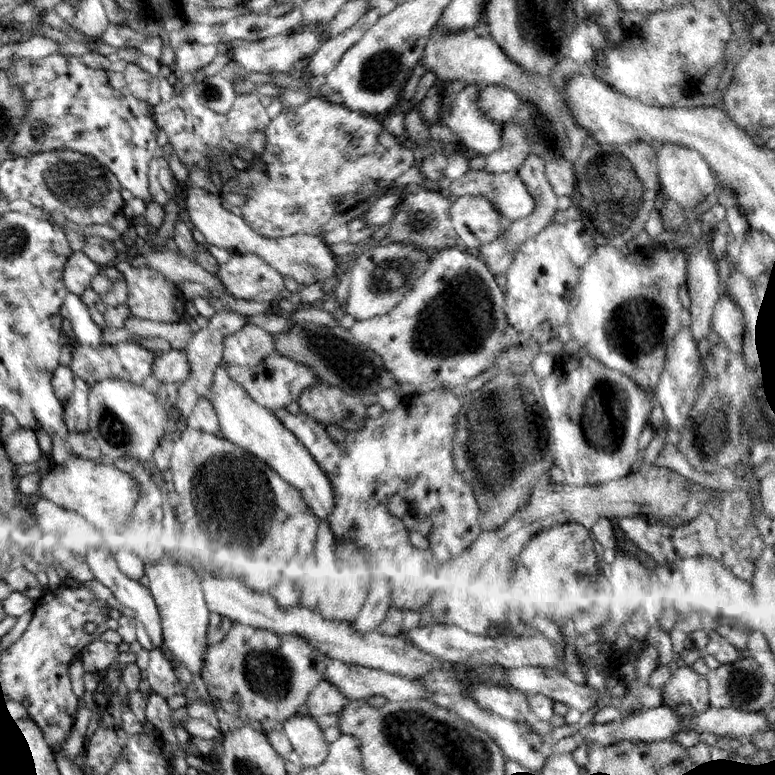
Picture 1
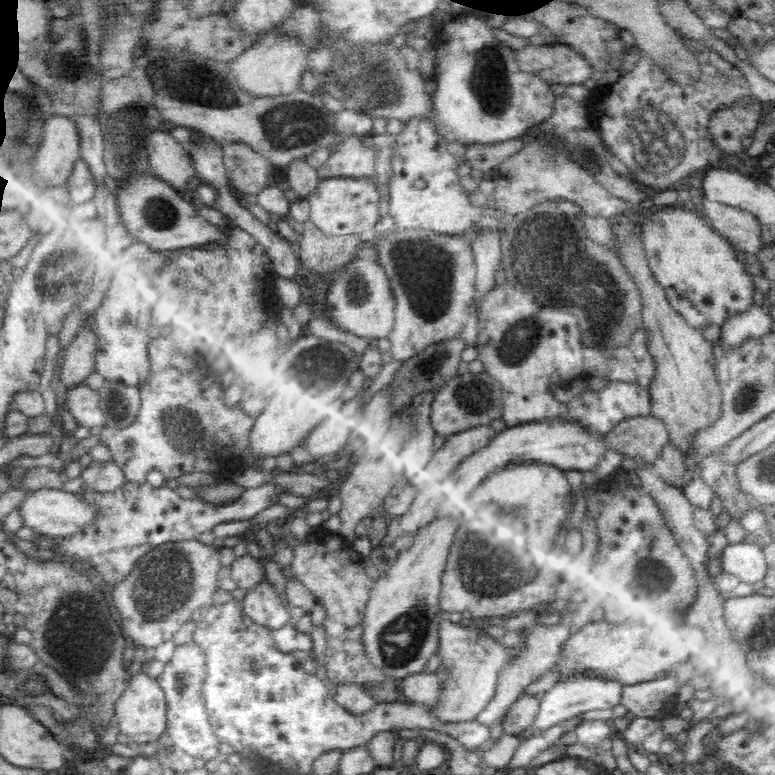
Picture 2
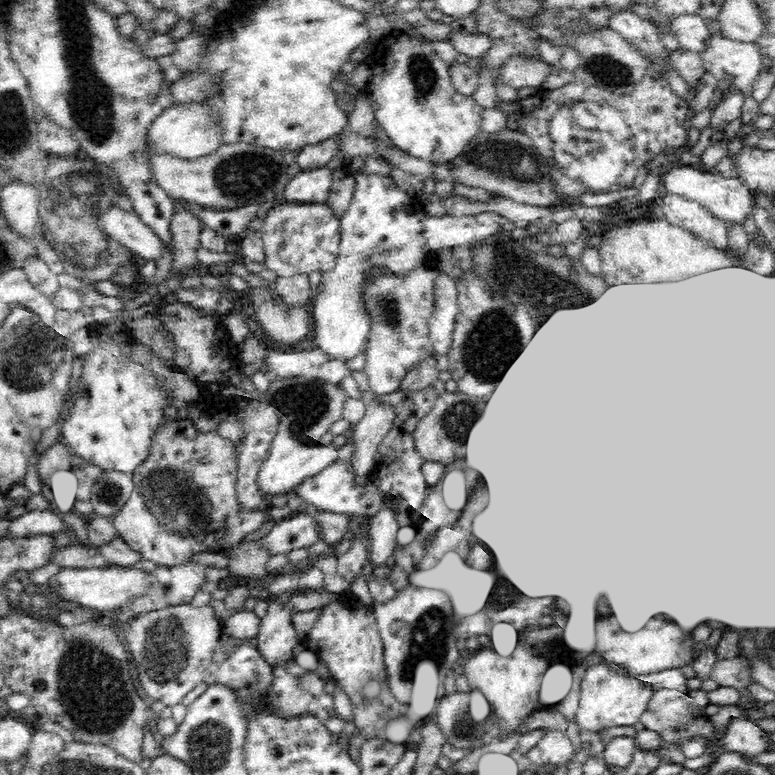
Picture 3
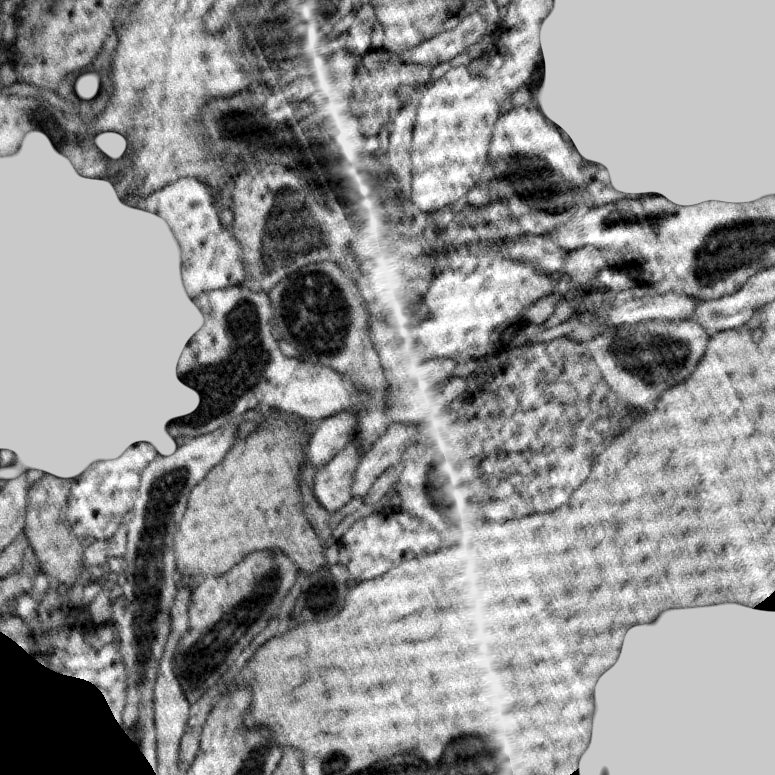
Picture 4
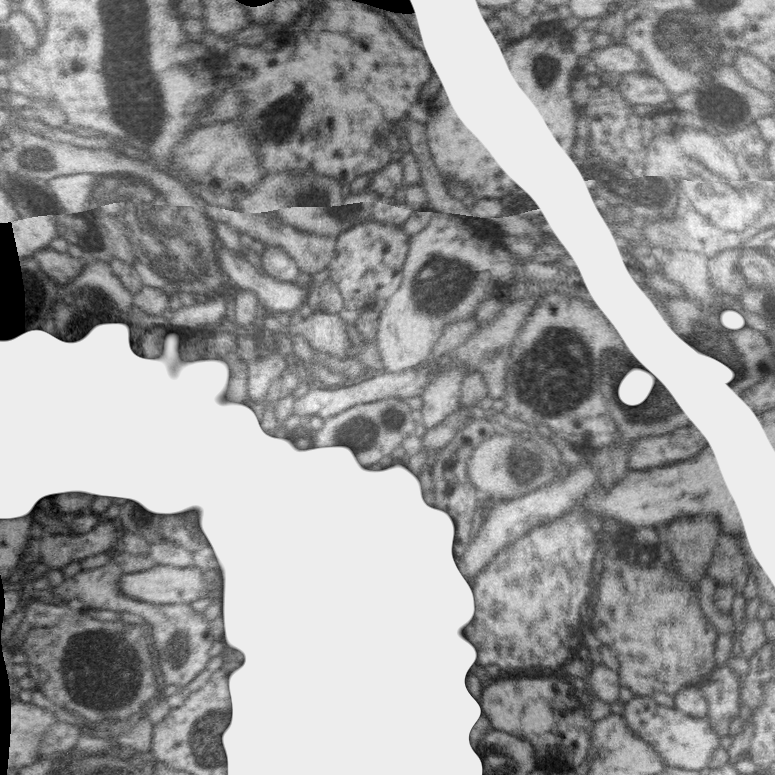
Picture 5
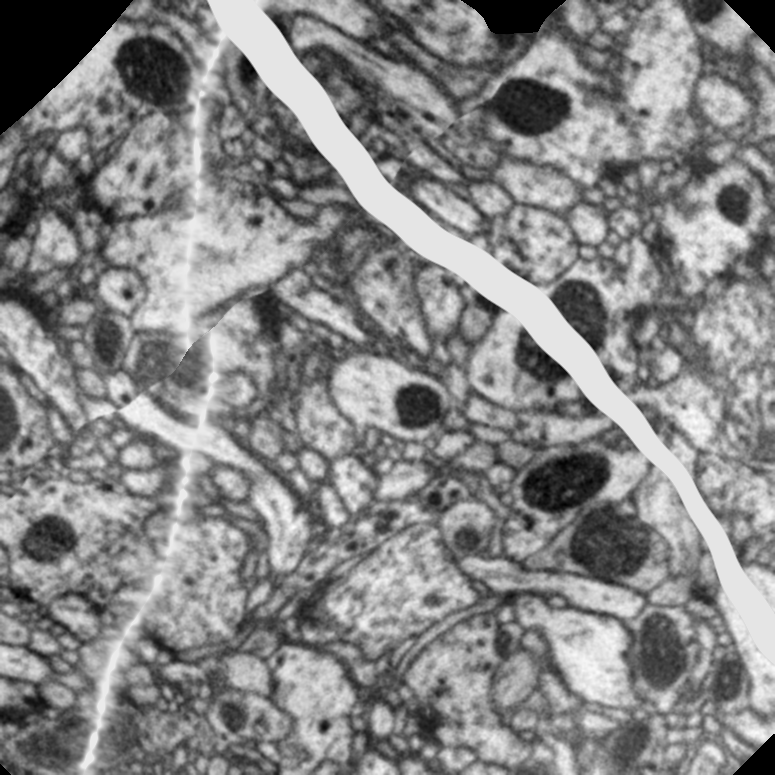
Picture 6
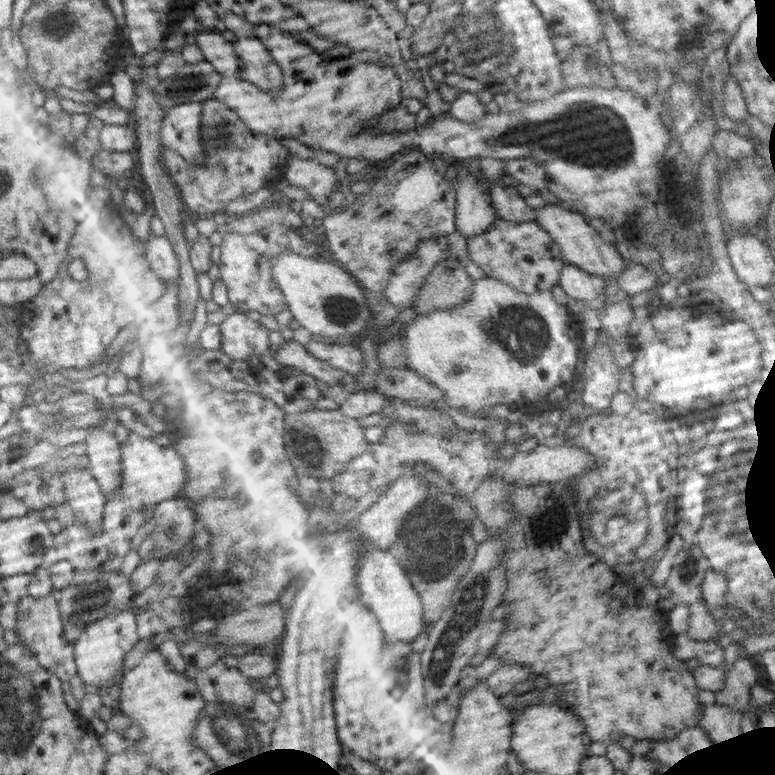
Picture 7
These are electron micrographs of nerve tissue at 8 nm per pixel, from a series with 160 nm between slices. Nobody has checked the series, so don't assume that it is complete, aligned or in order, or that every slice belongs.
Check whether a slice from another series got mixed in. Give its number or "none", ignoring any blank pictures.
4

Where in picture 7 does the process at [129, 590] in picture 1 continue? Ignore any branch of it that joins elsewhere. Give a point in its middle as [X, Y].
[98, 652]

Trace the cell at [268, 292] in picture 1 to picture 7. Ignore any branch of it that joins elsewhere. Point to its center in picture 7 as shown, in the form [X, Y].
[241, 338]

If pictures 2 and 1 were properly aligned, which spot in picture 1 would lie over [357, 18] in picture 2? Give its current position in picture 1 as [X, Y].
[666, 166]

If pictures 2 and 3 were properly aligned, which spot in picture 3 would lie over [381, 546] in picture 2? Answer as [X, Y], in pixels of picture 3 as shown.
[385, 589]

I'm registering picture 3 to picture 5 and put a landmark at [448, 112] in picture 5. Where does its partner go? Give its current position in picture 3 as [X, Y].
[390, 65]

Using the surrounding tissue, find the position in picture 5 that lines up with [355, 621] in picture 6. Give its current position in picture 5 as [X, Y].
[520, 613]

